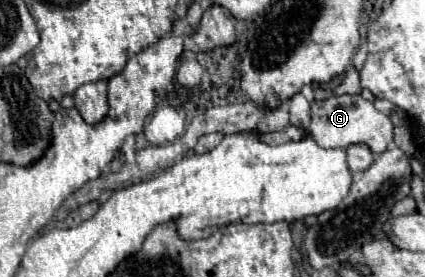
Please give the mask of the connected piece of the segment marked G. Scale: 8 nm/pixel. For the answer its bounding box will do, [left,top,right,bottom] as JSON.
[261,96,393,154]

